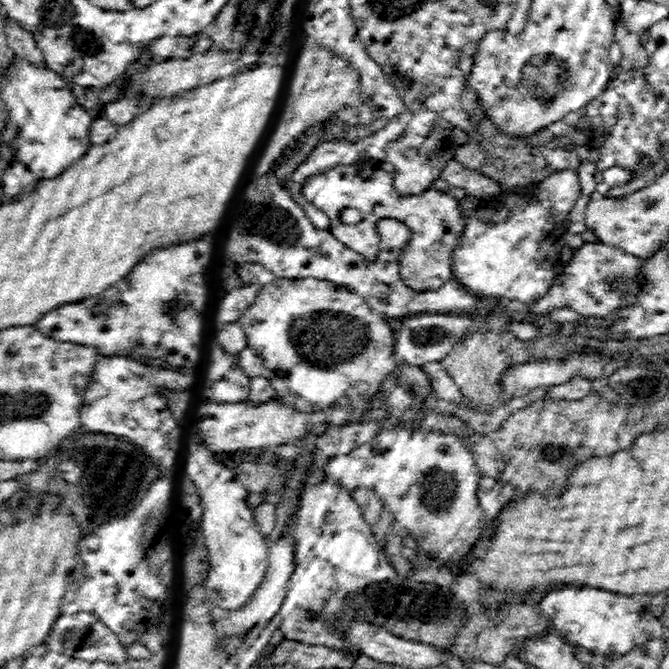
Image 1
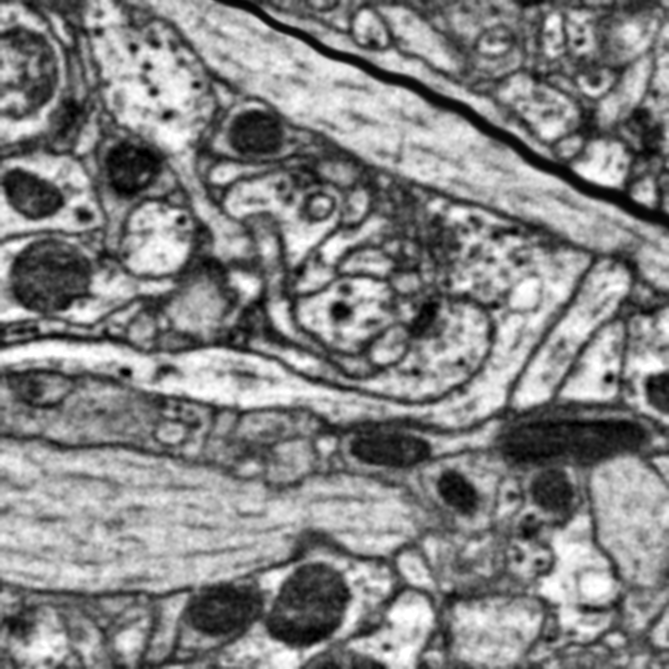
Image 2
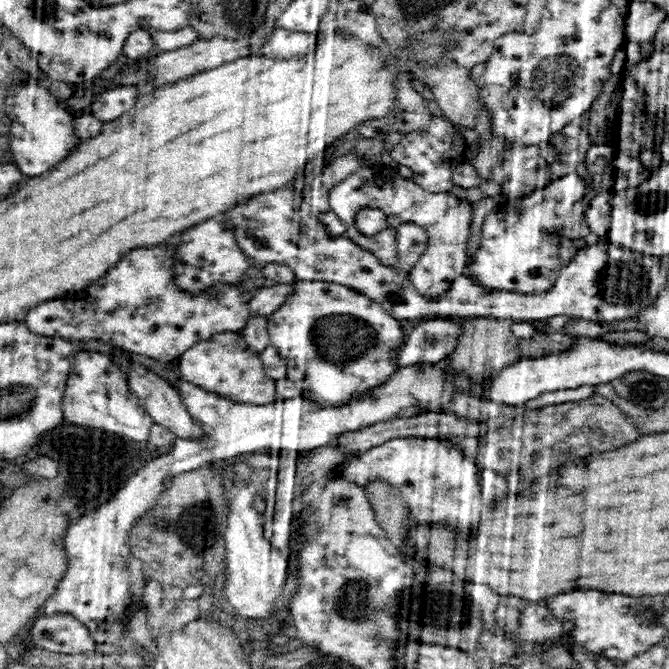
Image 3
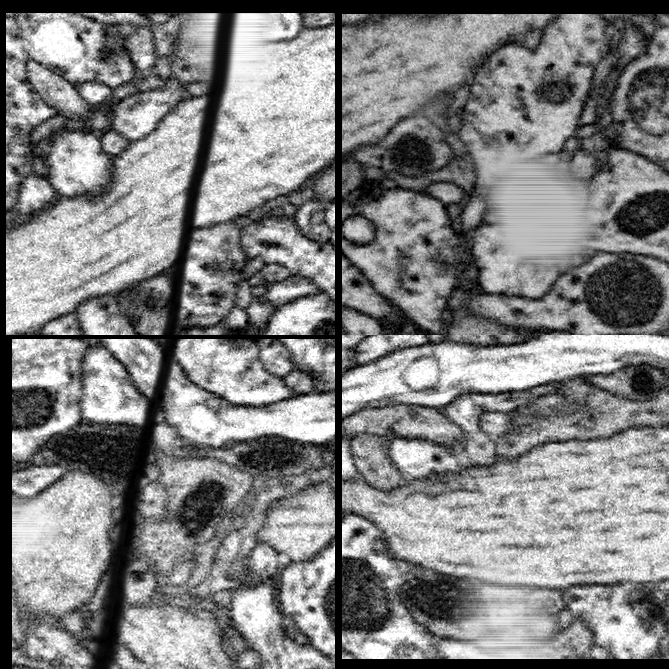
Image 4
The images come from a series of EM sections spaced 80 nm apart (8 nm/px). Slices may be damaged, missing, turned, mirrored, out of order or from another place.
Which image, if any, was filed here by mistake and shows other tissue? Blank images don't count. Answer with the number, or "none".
none

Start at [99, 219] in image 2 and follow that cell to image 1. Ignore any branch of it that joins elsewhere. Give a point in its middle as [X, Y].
[640, 224]

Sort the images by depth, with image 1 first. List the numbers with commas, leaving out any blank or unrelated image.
1, 3, 4, 2

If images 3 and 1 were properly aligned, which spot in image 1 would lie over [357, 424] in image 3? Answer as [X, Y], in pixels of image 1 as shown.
[344, 421]

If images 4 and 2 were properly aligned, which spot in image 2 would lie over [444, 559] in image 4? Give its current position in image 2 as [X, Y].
[222, 568]

